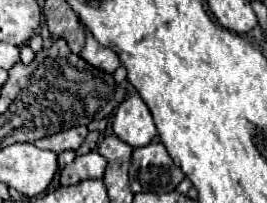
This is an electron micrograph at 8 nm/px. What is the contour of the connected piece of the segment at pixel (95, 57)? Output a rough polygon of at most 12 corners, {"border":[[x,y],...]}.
{"border":[[87,32],[81,58],[109,74],[121,66],[111,48]]}

